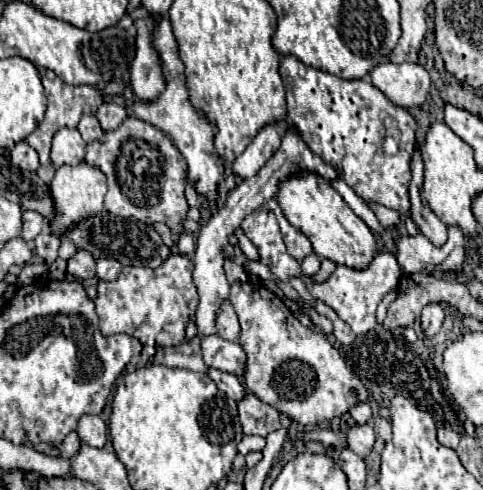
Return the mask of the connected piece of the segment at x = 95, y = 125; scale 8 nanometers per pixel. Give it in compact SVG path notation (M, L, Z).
M84 115L80 119L80 123L78 123L78 131L80 131L80 135L82 135L82 139L86 143L104 137L104 131L102 131L102 127L100 127L100 123L98 123L98 119L94 115Z

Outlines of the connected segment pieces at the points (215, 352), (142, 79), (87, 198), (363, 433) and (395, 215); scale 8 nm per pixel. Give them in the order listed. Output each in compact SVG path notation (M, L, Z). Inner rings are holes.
M206 335L200 341L200 353L208 367L232 375L240 375L240 371L244 371L244 351L234 341L226 341L218 335Z
M152 17L138 19L136 27L138 27L136 57L130 67L130 83L138 99L154 101L164 89L164 75L158 63L158 53L150 45L150 33L154 27L154 19Z
M82 161L80 165L76 167L70 167L70 165L62 165L52 183L50 183L50 191L52 191L52 197L54 197L54 203L56 203L56 211L58 211L58 217L56 221L50 223L50 229L54 235L60 235L64 233L72 223L80 221L80 219L86 219L88 215L96 215L102 211L102 201L104 201L104 195L106 195L106 175L96 167L96 165L90 165L86 161Z
M354 425L348 431L348 449L352 449L356 455L366 457L370 455L374 447L374 431L370 425Z
M368 201L368 207L374 211L374 215L378 217L378 221L380 221L384 227L392 229L392 227L396 227L396 225L400 223L400 213L398 213L398 211L386 209L384 205L380 205L380 203L376 203L376 201Z

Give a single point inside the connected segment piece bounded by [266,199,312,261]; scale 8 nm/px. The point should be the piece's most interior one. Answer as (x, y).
(298, 246)

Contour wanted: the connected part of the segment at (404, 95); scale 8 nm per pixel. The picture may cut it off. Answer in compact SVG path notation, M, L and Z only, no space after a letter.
M380 63L370 71L370 81L396 107L412 109L426 101L430 75L416 63Z

